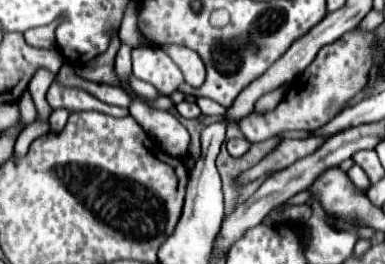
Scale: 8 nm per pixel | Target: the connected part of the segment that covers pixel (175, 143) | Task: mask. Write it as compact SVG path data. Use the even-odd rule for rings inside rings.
M133 97L133 103L129 107L129 113L131 113L131 117L137 123L141 123L143 131L151 139L155 139L157 145L165 153L169 153L169 155L173 155L177 159L181 159L181 157L187 155L189 133L187 133L187 129L171 113L151 109L149 105L145 105L143 101L139 101L135 97Z

